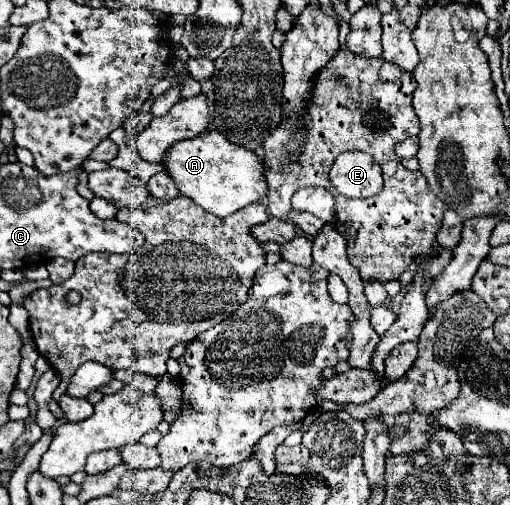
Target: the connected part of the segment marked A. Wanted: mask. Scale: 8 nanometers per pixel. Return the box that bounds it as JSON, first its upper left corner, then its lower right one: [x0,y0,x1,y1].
[165,130,267,218]

